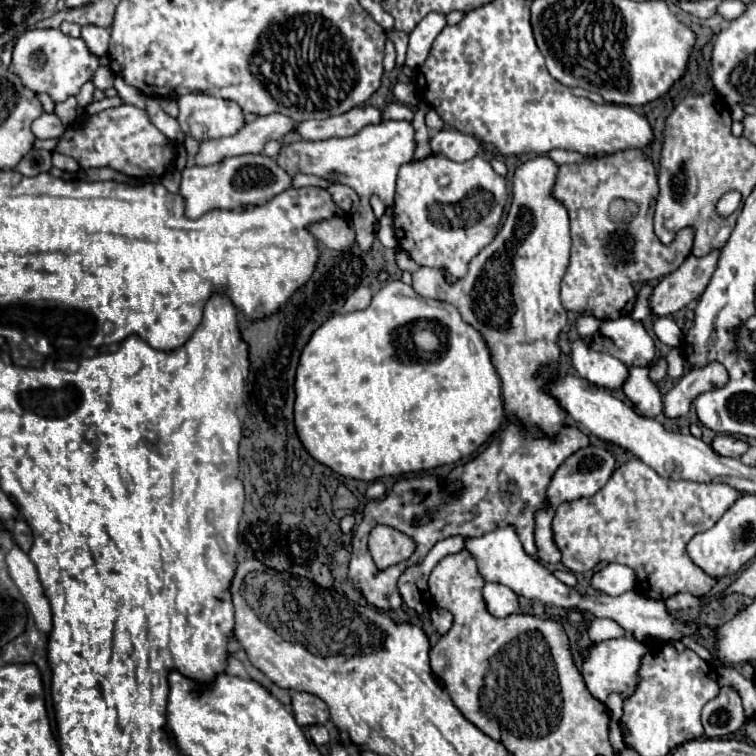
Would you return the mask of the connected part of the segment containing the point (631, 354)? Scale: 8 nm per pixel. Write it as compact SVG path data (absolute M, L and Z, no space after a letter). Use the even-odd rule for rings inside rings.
M620 317L616 321L602 321L598 333L588 341L592 349L610 353L628 367L650 365L654 359L654 341L640 321Z

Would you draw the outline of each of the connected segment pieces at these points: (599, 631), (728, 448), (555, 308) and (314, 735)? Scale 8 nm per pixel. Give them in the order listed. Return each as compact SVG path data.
M594 619L590 629L588 629L588 635L590 635L592 643L616 639L616 637L632 637L634 639L632 633L628 633L626 629L622 629L620 625L616 625L614 621L608 621L608 619Z
M718 435L712 441L712 449L716 449L716 453L726 457L742 457L748 451L748 447L750 445L746 441L732 435Z
M534 157L526 163L522 163L512 179L512 205L508 211L508 217L494 237L490 245L486 245L468 265L468 273L458 279L454 285L448 285L442 277L442 273L434 267L420 267L414 273L412 287L422 297L432 297L438 301L446 301L454 305L462 319L472 325L486 341L486 347L490 349L492 363L502 379L502 397L504 407L510 413L508 417L518 417L526 427L538 425L546 435L556 435L562 425L566 425L566 413L560 409L558 401L546 393L544 381L540 379L540 369L548 365L556 371L558 361L558 335L562 327L568 323L566 309L560 303L560 281L568 267L568 253L570 253L570 221L568 211L552 195L554 183L556 183L558 165L548 157Z
M313 725L309 727L309 734L316 746L327 745L330 741L330 735L325 726Z

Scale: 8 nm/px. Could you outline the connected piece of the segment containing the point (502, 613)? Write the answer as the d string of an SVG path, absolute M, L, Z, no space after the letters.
M486 583L484 601L488 611L496 617L508 617L518 611L518 595L500 583Z

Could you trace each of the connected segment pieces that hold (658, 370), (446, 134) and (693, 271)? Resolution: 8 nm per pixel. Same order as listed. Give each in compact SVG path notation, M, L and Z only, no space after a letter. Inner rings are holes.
M660 357L658 361L652 363L652 367L650 367L650 377L652 377L652 381L656 381L656 383L666 377L666 359L664 359L664 357Z
M442 129L430 137L430 149L434 155L448 157L452 161L468 161L480 153L480 145L472 135L464 135L456 129Z
M714 249L704 257L688 255L686 261L674 273L666 275L654 287L654 295L650 299L652 313L670 315L688 305L690 301L698 299L704 293L718 265L718 257L720 249Z

